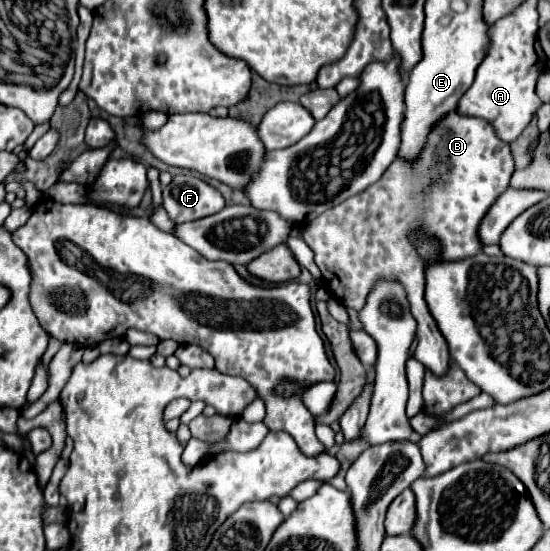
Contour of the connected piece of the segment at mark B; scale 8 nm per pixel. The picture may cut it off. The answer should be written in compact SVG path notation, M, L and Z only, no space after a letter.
M456 111L446 115L446 119L438 121L434 131L430 133L428 145L424 147L420 159L414 165L406 165L400 159L396 159L382 179L374 185L370 185L366 191L346 199L346 203L340 203L338 207L332 207L330 211L322 213L314 223L306 227L302 233L302 239L314 253L314 261L322 273L322 281L328 291L348 309L360 311L366 303L366 295L374 287L374 281L378 279L398 279L408 291L408 299L412 305L412 315L418 321L418 347L414 351L414 359L420 361L432 375L444 377L450 369L450 355L446 351L446 341L442 335L438 335L438 327L434 327L434 319L430 319L430 311L424 303L424 263L418 259L418 253L414 249L414 243L408 239L408 233L416 227L424 227L426 231L438 235L440 239L440 259L464 259L480 249L478 241L478 225L490 205L508 189L510 177L514 173L514 161L510 155L510 147L502 143L492 125L484 119L476 117L462 117Z

